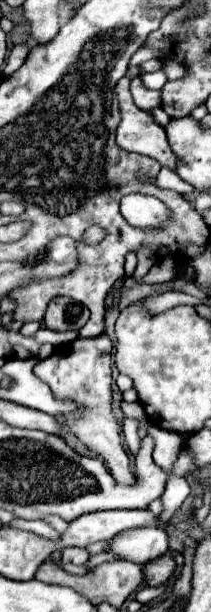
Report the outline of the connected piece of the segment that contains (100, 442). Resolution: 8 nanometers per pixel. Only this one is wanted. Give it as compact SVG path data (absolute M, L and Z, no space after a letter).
M105 334L97 338L77 338L69 344L57 346L49 358L35 364L33 372L53 390L57 398L71 398L83 406L81 412L67 418L67 426L89 450L103 456L111 476L121 486L131 486L135 482L135 476L129 468L129 456L123 450L117 432L119 424L111 412L111 346L113 344L109 336Z

